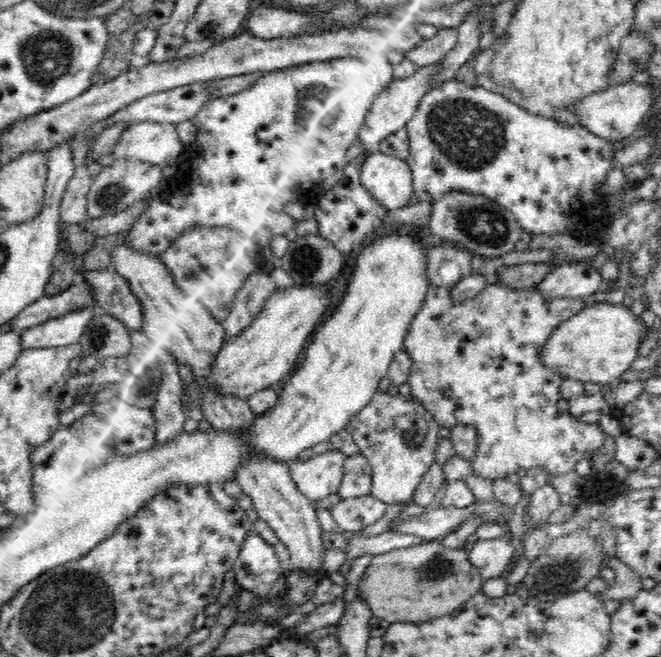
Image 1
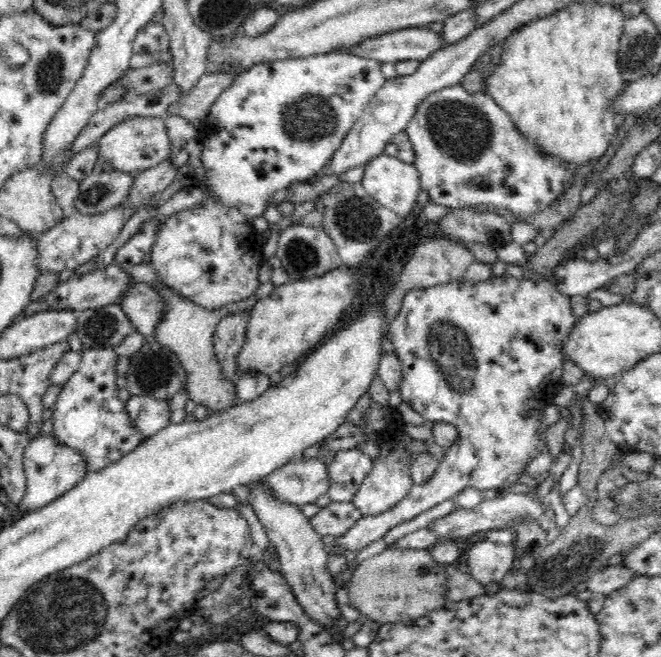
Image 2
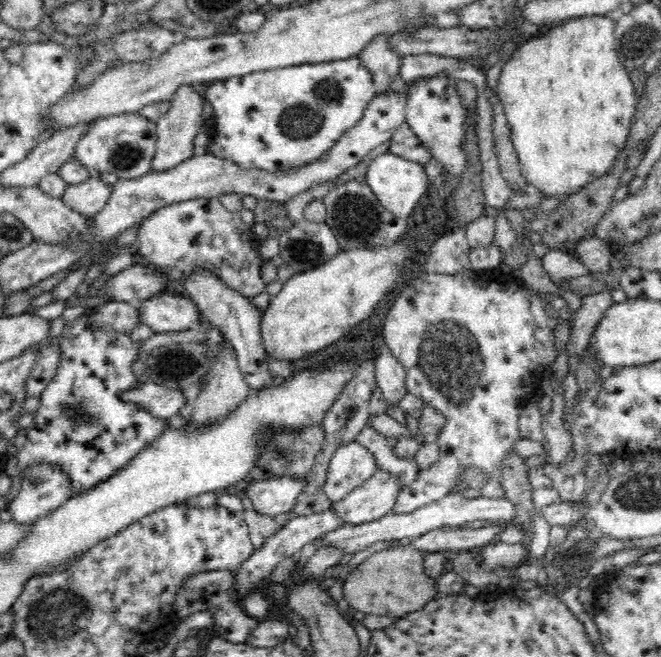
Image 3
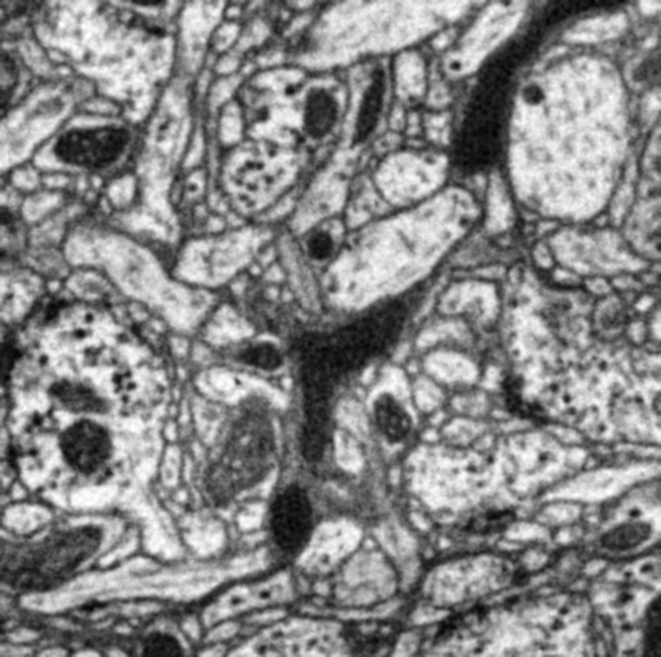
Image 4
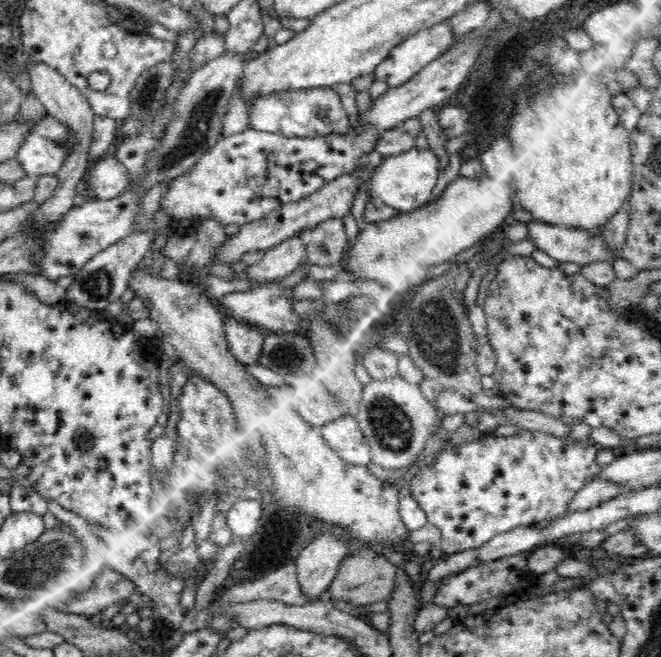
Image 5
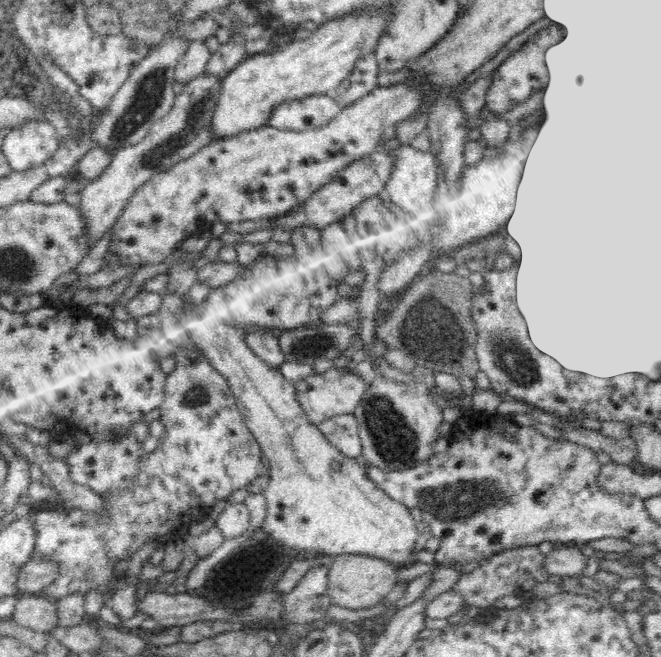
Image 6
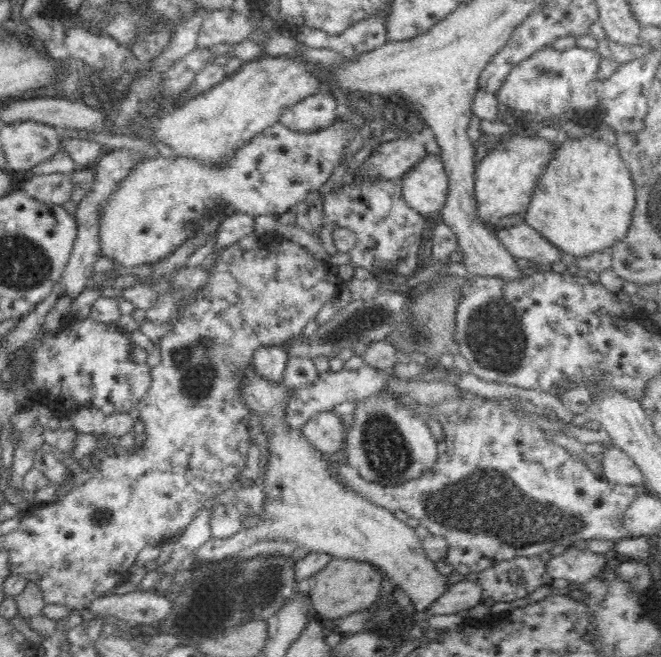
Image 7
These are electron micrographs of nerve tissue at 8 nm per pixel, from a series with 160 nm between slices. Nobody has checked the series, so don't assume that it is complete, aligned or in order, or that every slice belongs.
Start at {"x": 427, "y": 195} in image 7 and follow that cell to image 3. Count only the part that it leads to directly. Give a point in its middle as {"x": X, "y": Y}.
{"x": 400, "y": 184}

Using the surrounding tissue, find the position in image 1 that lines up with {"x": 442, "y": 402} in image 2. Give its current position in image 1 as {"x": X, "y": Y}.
{"x": 444, "y": 398}

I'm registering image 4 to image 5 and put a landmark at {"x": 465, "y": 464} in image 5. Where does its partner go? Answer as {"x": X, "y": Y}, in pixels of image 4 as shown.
{"x": 462, "y": 467}

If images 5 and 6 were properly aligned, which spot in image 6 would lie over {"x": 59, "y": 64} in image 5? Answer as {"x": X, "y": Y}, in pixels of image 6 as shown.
{"x": 57, "y": 64}

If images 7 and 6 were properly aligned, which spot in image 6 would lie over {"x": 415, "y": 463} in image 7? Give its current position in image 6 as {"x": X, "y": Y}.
{"x": 420, "y": 460}

